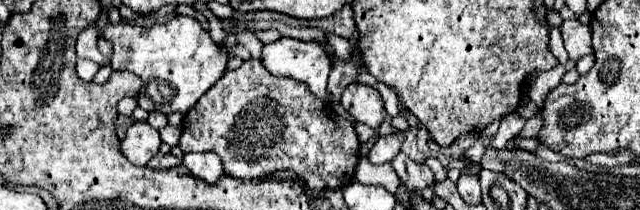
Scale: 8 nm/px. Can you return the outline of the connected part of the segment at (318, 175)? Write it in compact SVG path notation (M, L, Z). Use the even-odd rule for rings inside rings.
M259 59L227 71L183 123L181 151L217 153L231 177L261 179L275 171L293 171L309 189L343 189L353 181L359 163L361 143L355 127L317 99L305 83L271 75Z

